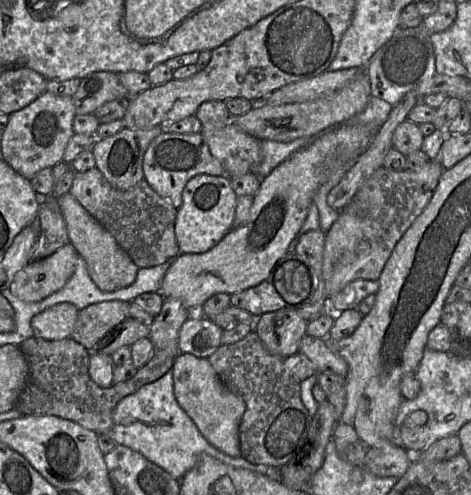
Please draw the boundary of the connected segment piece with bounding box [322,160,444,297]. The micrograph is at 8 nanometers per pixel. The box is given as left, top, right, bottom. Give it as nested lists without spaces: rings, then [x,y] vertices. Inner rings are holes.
[[[430,160],[417,170],[393,171],[381,166],[362,184],[355,195],[356,198],[367,200],[369,203],[367,216],[359,218],[342,209],[332,227],[325,234],[322,275],[328,297],[338,293],[354,280],[379,280],[394,247],[430,201],[443,171],[444,168],[439,160]]]

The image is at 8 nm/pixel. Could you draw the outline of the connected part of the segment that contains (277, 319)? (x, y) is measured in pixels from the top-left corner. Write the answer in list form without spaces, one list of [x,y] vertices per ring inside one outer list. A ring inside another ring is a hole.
[[[296,309],[279,310],[257,317],[253,330],[271,354],[286,358],[298,352],[307,324]]]

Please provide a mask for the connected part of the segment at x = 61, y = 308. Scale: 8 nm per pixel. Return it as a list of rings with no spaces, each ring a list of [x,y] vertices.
[[[61,302],[36,314],[31,320],[34,337],[61,340],[71,337],[79,310],[70,302]]]

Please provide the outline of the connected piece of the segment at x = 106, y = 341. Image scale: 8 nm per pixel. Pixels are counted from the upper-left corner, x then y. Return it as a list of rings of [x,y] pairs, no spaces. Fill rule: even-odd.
[[[125,319],[97,344],[94,351],[111,356],[118,348],[124,345],[131,346],[149,335],[149,327],[137,321]]]

